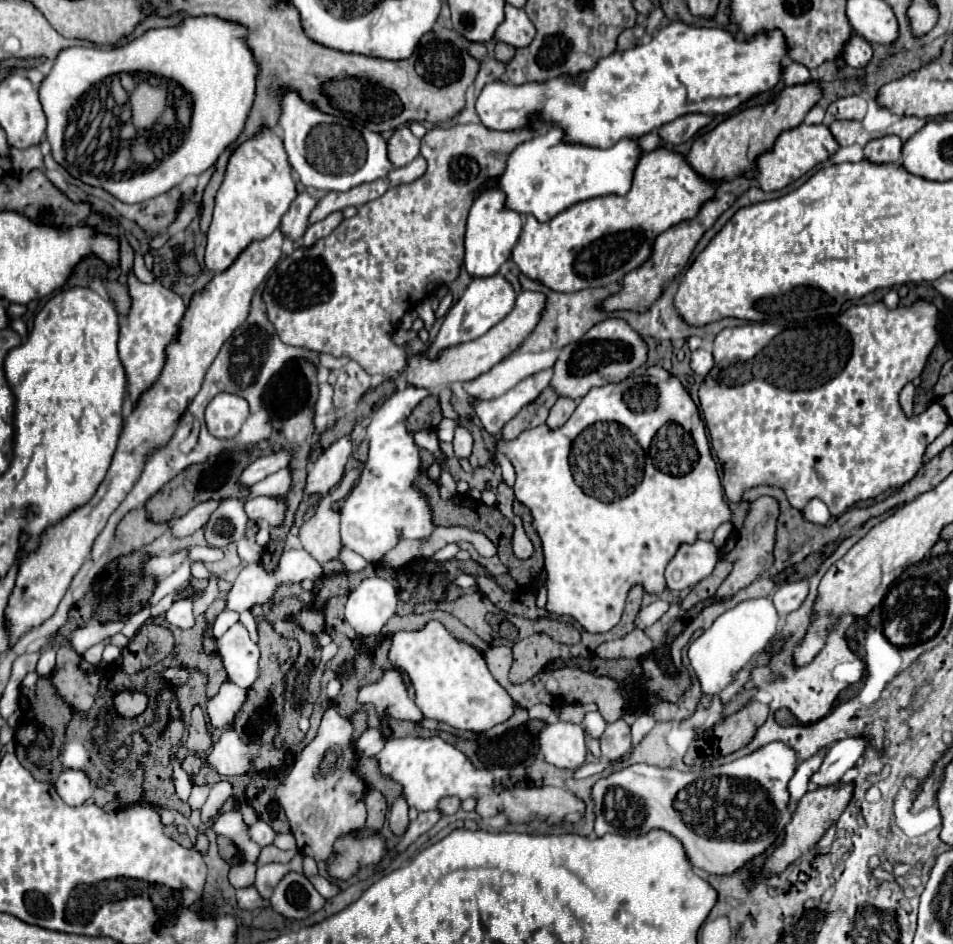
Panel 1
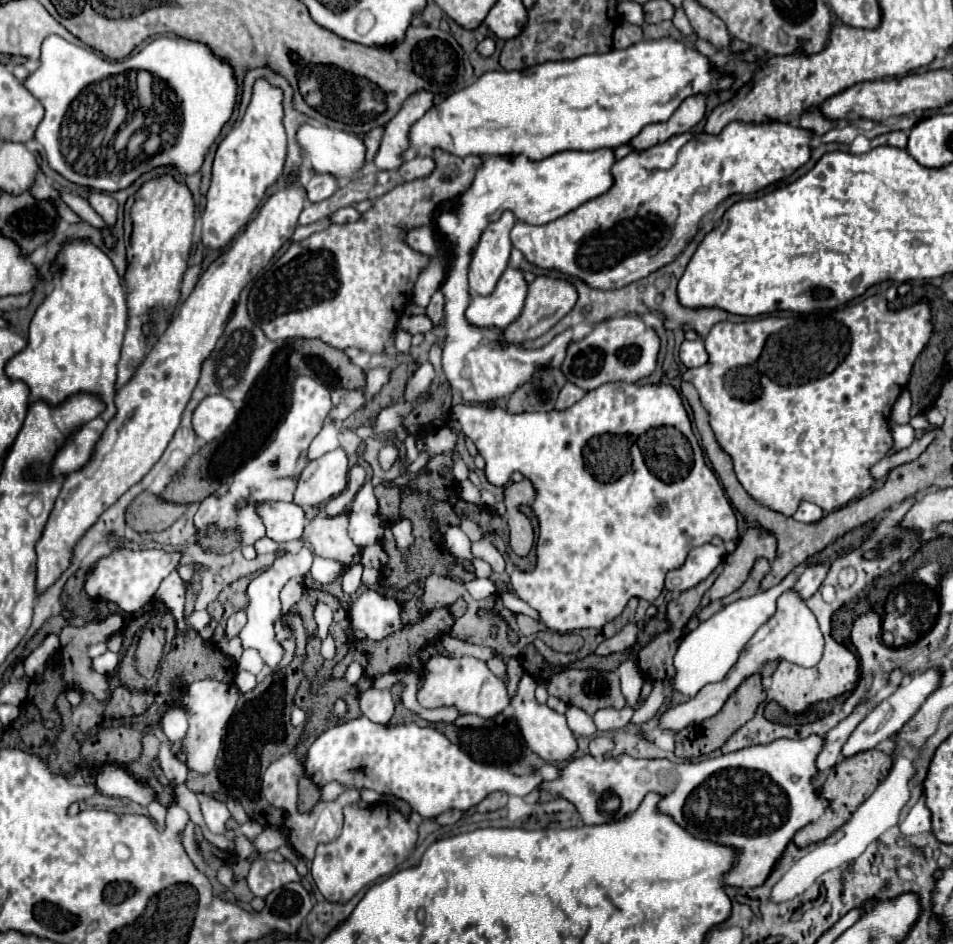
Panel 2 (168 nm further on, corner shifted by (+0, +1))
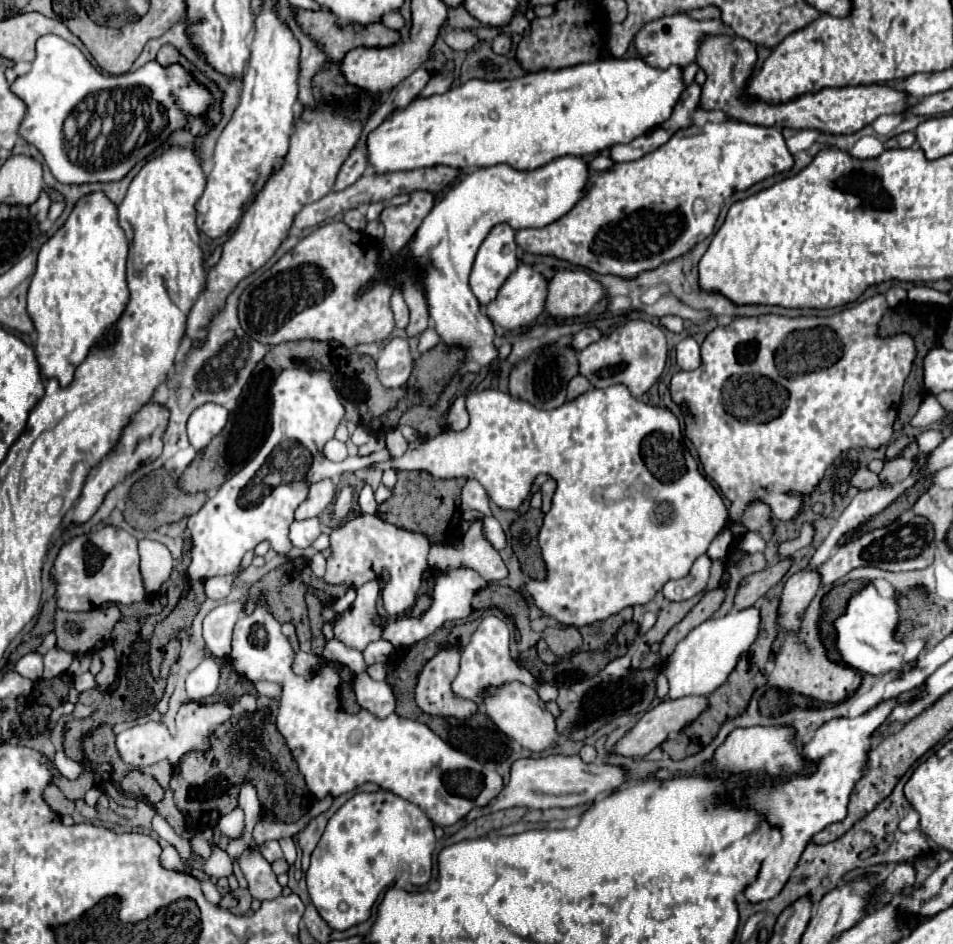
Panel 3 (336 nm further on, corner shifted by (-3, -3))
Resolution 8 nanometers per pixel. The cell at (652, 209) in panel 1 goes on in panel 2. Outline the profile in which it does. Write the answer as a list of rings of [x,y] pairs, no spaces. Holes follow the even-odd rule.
[[[732,122],[718,136],[688,132],[678,134],[648,150],[634,150],[614,164],[614,186],[606,194],[588,200],[576,210],[542,226],[516,222],[510,232],[512,246],[518,248],[530,264],[544,270],[558,270],[570,278],[578,278],[590,288],[622,288],[670,264],[696,234],[700,218],[706,212],[714,210],[730,194],[754,194],[770,184],[792,176],[800,166],[810,160],[812,136],[814,134],[810,130],[794,128],[786,122]]]

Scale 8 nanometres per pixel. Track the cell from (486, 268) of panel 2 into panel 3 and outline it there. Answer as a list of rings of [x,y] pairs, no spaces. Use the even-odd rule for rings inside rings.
[[[497,224],[483,240],[471,270],[471,290],[479,304],[487,306],[495,300],[497,290],[517,268],[515,232],[507,224]]]

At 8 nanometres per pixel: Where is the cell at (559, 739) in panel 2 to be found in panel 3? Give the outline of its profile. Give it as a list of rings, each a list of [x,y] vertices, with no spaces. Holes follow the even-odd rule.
[[[507,682],[501,686],[491,686],[485,690],[485,714],[493,720],[493,724],[509,738],[519,742],[523,748],[531,752],[543,752],[549,750],[557,740],[555,730],[555,718],[545,710],[545,702],[539,698],[539,694],[521,684],[521,682]]]

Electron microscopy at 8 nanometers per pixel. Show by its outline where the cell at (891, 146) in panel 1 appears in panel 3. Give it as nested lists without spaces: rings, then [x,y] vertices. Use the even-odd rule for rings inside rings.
[[[903,132],[899,136],[893,136],[885,142],[885,148],[911,148],[915,144],[915,134],[913,132]]]

